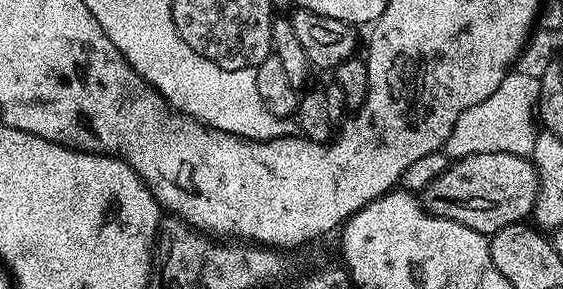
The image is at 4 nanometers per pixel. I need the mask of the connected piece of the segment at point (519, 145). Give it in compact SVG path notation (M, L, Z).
M512 70L506 78L477 106L469 106L453 126L445 143L448 157L458 158L474 152L500 152L530 157L537 135L537 105L539 102L539 77L527 72Z

